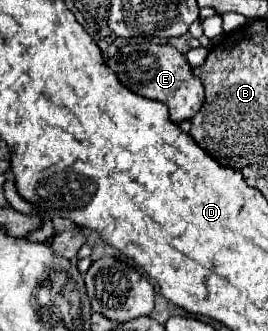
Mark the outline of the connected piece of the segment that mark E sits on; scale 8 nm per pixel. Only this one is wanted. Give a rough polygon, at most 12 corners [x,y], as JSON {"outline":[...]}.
{"outline":[[127,43],[107,59],[133,93],[181,123],[203,83],[171,45]]}

